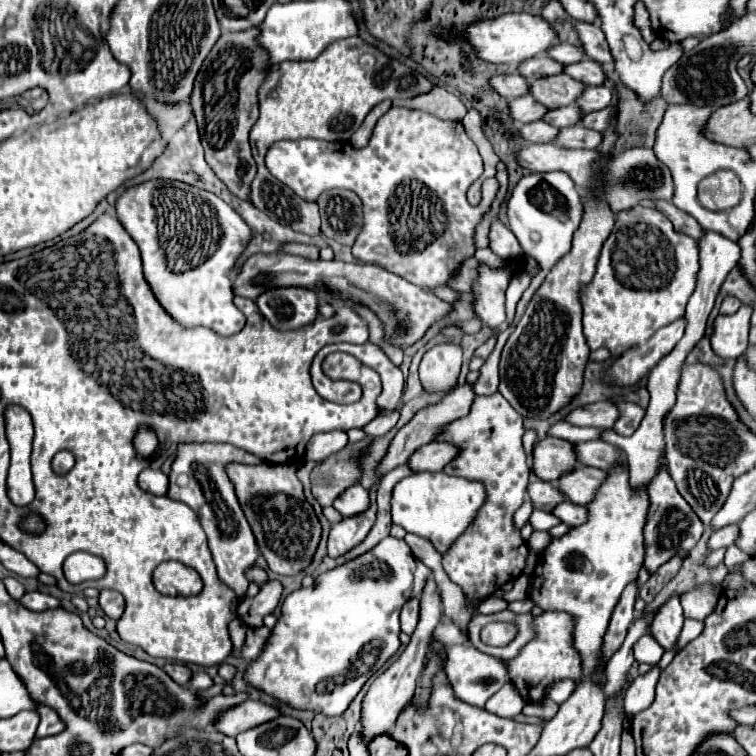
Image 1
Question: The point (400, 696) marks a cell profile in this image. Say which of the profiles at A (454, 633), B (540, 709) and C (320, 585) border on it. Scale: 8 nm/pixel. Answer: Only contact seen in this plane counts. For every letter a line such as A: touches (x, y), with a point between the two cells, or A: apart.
A: touches (436, 626)
B: apart
C: touches (424, 587)

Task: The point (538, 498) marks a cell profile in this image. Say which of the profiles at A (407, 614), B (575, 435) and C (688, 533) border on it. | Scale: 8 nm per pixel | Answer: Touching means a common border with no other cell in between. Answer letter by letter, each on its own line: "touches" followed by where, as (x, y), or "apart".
A: apart
B: apart
C: apart

